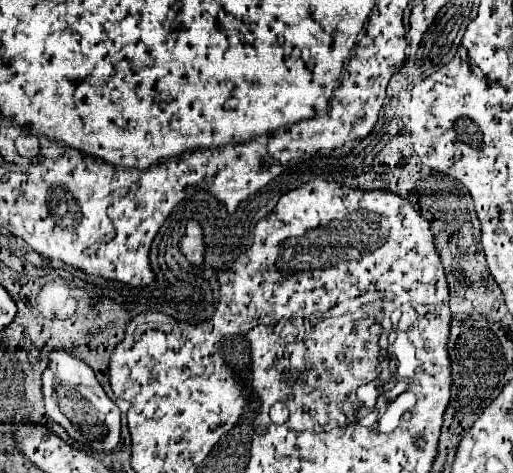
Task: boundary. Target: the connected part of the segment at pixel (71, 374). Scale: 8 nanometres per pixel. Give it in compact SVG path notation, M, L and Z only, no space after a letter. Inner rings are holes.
M52 350L48 354L48 366L42 372L42 394L46 402L46 414L56 420L78 444L84 448L94 448L96 452L112 452L118 446L120 410L106 396L92 368L84 360L66 350Z

